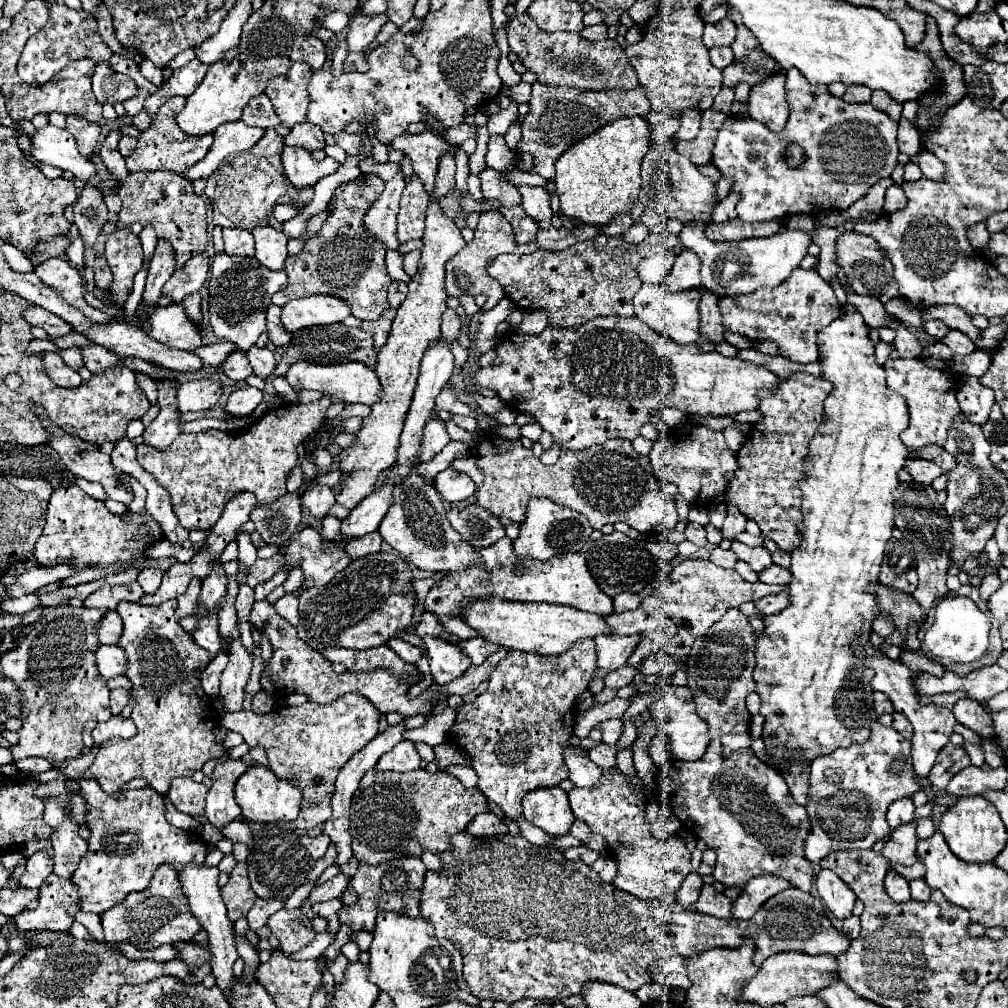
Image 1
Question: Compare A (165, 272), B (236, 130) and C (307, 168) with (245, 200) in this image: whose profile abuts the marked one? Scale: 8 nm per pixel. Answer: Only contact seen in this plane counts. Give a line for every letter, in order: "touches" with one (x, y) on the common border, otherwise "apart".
A: apart
B: touches (258, 141)
C: touches (287, 176)

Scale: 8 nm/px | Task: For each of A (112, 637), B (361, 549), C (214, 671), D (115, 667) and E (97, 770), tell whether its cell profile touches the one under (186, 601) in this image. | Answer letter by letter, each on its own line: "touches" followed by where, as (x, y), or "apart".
A: apart
B: apart
C: apart
D: apart
E: touches (174, 610)

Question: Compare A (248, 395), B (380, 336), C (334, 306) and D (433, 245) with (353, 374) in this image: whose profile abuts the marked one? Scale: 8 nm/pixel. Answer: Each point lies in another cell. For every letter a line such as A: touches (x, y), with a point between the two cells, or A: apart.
A: apart
B: apart
C: apart
D: touches (380, 386)

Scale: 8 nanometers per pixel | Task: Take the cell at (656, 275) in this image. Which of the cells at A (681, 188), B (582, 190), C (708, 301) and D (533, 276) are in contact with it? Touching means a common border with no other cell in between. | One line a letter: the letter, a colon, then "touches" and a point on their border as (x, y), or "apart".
A: apart
B: apart
C: apart
D: touches (637, 272)

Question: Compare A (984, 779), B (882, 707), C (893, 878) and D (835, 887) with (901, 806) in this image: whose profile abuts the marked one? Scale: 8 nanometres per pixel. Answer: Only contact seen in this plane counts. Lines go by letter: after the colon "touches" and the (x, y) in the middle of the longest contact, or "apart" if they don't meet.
A: apart
B: apart
C: apart
D: apart

